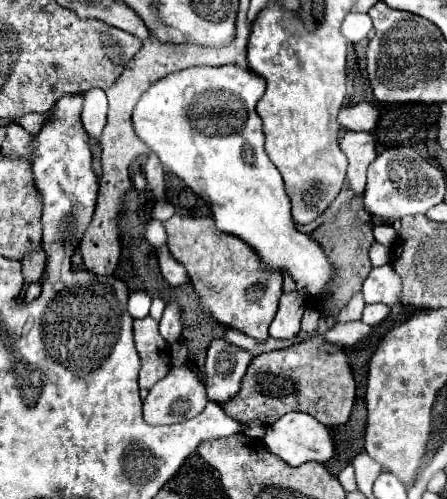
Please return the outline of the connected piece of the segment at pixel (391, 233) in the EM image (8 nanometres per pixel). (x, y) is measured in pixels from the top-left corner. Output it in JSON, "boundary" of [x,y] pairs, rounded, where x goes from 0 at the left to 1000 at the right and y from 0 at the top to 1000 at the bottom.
{"boundary":[[[834,449],[832,461],[841,485],[864,495],[872,495],[877,489],[884,489],[886,465],[877,451]]]}

